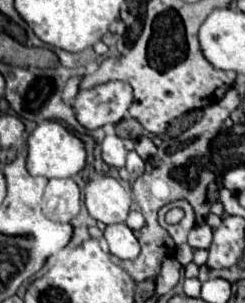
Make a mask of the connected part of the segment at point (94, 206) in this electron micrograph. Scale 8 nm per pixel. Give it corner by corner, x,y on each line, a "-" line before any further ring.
101,176
85,184
85,206
97,222
109,226
125,222
131,208
131,196
115,178

